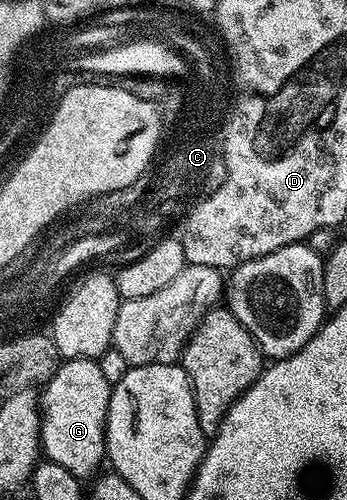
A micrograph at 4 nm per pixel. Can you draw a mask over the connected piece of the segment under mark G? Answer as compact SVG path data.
M93 357L63 361L43 389L41 449L47 459L64 466L81 482L93 479L101 471L102 462L105 463L112 390L113 385Z

